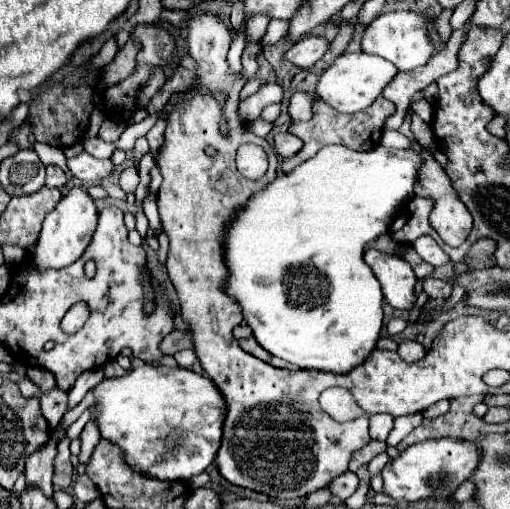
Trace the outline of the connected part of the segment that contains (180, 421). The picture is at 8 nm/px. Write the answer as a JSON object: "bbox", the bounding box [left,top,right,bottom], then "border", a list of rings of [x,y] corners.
{"bbox":[92,364,226,482],"border":[[[142,364],[128,370],[124,376],[102,378],[92,392],[92,420],[96,422],[102,438],[114,442],[122,450],[122,456],[126,458],[126,464],[132,466],[132,470],[144,472],[150,478],[172,482],[188,480],[190,476],[204,472],[214,462],[222,440],[226,404],[210,378],[184,368],[152,368]]]}

